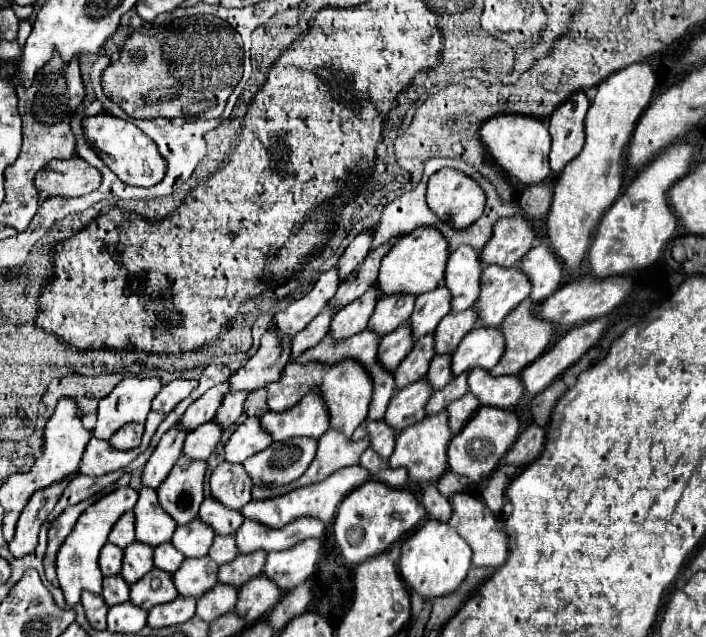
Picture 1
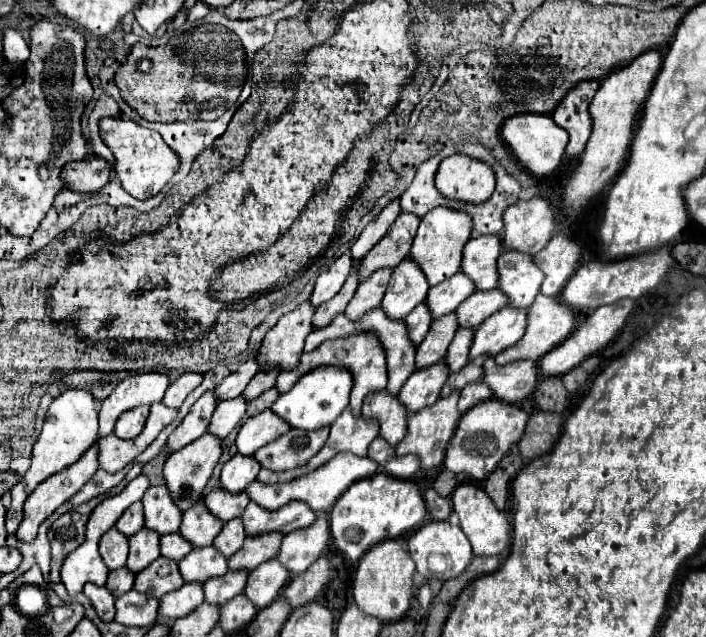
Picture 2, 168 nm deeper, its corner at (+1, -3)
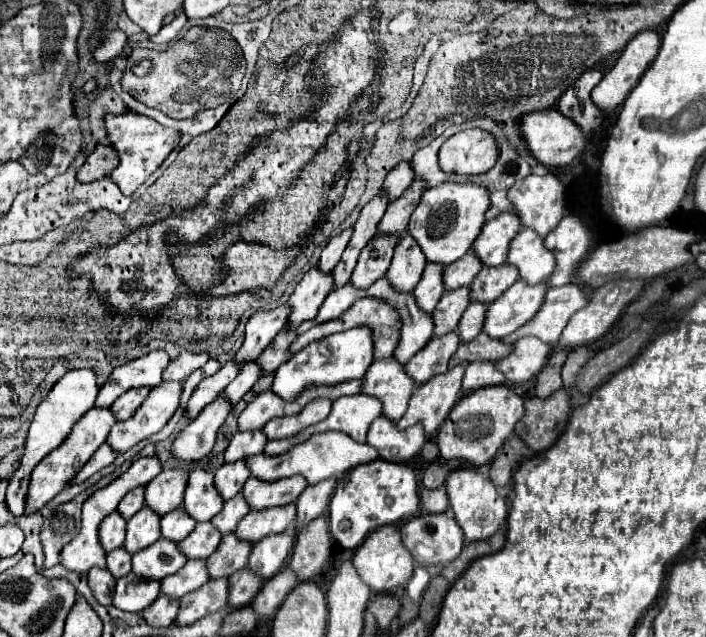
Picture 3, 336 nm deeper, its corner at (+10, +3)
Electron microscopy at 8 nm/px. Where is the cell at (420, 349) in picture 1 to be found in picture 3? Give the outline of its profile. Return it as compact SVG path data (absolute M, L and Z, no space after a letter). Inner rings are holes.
M462 286L458 290L448 290L440 298L436 310L432 312L432 316L434 316L434 336L444 336L444 334L456 330L464 310L468 308L468 304L470 304L468 286Z

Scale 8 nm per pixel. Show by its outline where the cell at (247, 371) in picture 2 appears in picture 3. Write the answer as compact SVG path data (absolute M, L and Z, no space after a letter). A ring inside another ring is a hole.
M286 304L278 306L276 310L256 312L254 316L250 316L246 324L246 340L238 350L236 362L244 366L256 360L260 356L260 350L264 350L272 342L272 338L286 326L288 316L290 316L290 306Z

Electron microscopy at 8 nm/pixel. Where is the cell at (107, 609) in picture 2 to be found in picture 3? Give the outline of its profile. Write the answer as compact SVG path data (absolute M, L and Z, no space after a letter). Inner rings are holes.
M92 568L88 572L88 584L90 584L90 588L100 604L104 604L104 606L112 604L114 576L106 568Z

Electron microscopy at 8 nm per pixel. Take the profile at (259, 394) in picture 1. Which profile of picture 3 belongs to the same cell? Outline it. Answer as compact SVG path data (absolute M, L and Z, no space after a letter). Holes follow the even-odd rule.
M264 374L258 382L256 382L256 386L252 386L252 390L244 396L244 400L252 400L254 396L258 396L260 392L264 392L264 390L270 390L270 386L272 386L272 380L274 380L274 374Z

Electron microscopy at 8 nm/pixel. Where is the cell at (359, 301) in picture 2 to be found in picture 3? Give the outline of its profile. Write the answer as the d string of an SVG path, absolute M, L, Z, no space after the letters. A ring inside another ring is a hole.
M376 234L360 252L358 264L352 272L352 284L368 288L376 278L382 278L390 266L392 252L398 244L398 234Z

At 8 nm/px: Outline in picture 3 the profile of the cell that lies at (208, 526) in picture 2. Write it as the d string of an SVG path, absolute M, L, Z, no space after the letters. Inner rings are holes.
M194 470L188 480L184 510L196 522L208 522L222 510L222 504L224 500L214 486L214 474L206 470Z

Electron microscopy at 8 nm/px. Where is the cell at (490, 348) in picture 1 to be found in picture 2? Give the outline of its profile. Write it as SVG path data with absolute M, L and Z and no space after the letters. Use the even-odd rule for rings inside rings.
M501 308L493 316L489 316L473 336L473 346L469 350L469 360L477 356L491 356L495 358L505 348L513 346L521 340L525 332L527 310L513 310Z

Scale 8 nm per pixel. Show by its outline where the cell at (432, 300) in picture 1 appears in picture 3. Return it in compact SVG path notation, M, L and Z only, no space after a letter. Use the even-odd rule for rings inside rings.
M472 250L468 254L464 254L464 258L448 264L444 268L446 290L454 290L454 288L460 288L460 286L470 286L482 266L484 266L482 260Z

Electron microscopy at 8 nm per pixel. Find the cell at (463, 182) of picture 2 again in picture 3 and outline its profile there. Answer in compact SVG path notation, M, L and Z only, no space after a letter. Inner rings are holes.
M480 128L464 130L450 136L440 148L440 166L456 174L488 172L498 160L500 148L496 138Z

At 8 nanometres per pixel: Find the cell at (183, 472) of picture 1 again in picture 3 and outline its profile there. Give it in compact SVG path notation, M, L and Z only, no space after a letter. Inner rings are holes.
M222 392L180 432L180 436L172 444L172 452L178 458L188 460L188 462L196 462L204 458L212 450L216 432L224 424L230 408L232 406L228 398L224 398L224 392Z

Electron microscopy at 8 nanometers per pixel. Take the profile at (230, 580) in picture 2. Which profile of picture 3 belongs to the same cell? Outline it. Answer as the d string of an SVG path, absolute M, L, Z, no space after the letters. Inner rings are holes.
M234 532L224 534L222 542L218 544L216 552L208 558L208 572L210 578L226 578L248 564L248 556L252 552L252 542L240 540Z

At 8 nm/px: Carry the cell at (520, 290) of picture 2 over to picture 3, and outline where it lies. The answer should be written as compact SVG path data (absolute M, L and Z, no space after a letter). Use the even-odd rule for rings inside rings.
M522 228L510 246L508 264L518 266L520 276L528 284L536 284L552 274L556 258L554 252L544 246L542 236L538 236L532 228Z

